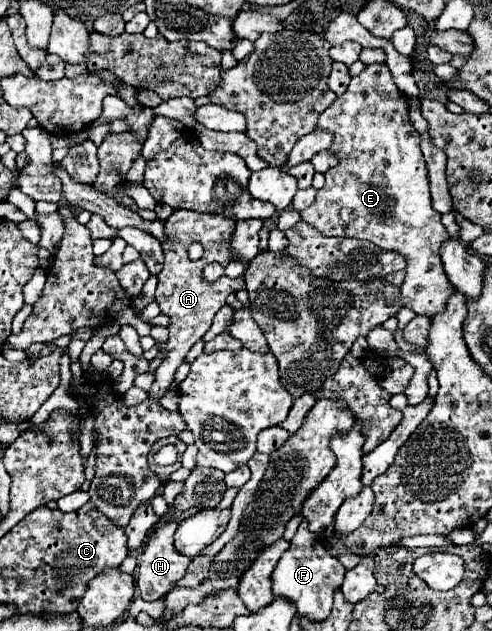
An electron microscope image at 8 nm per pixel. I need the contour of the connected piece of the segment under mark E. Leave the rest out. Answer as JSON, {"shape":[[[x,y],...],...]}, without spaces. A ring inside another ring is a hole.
{"shape":[[[370,65],[358,77],[352,77],[348,89],[320,113],[316,129],[330,131],[334,135],[328,151],[336,155],[338,165],[324,173],[326,183],[318,189],[316,201],[300,211],[302,221],[326,237],[358,237],[372,241],[382,249],[402,253],[406,257],[406,277],[400,285],[404,305],[424,317],[442,313],[446,301],[456,291],[454,285],[450,285],[440,261],[440,245],[448,239],[448,233],[440,221],[440,213],[432,207],[428,173],[420,151],[420,133],[410,121],[408,97],[396,87],[390,69],[386,69],[386,65]]]}

